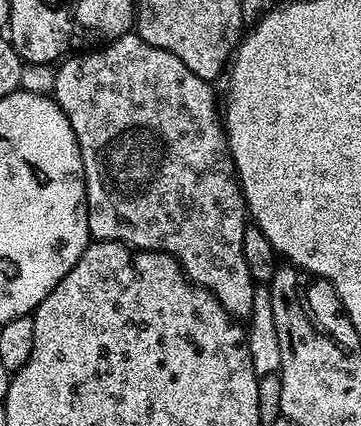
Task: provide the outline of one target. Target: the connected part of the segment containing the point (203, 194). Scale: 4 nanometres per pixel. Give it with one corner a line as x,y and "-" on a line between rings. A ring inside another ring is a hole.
135,32
123,34
120,38
99,48
73,53
55,67
55,72
56,79
52,94
56,103
62,108
66,120
70,120
70,128
74,128
74,136
78,140
78,148
82,156
84,187
88,201
89,235
101,242
121,242
133,251
160,250
163,254
169,254
180,263
190,281
206,288
214,295
218,304
226,308
230,317
248,320
254,308
257,285
250,276
250,268
246,268
246,256
242,256
242,236
246,225
244,193
240,190
240,181
236,179
236,165
232,163
232,155
228,153
228,136
222,121
221,107
219,105
216,107
216,94
212,91
213,83
202,76
194,76
194,72
190,72
190,68
186,68
186,64
182,64
178,56
146,44
146,40
142,40

